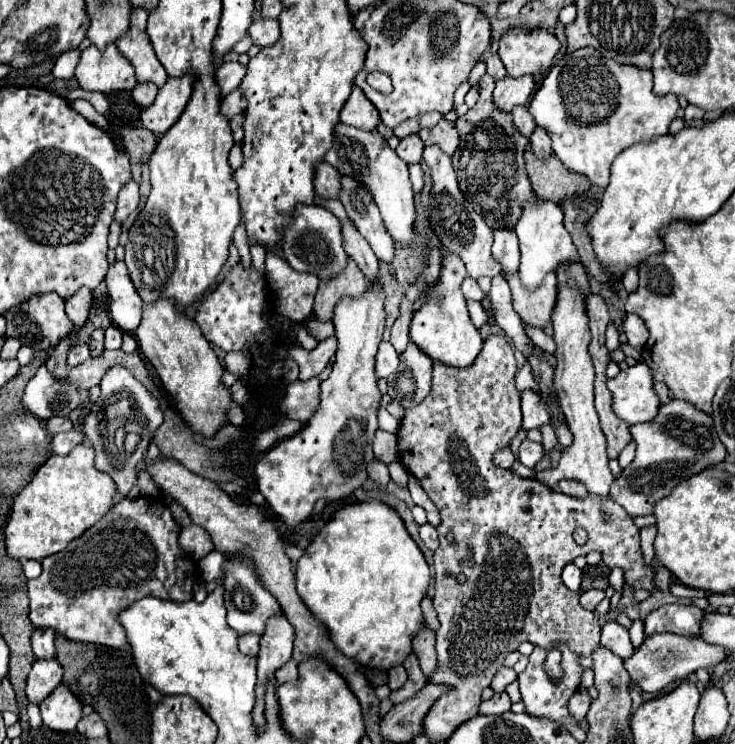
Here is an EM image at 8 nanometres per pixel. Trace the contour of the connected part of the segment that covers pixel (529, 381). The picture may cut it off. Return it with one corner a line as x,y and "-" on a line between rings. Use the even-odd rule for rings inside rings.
526,364
526,370
518,370
518,374
516,374
516,388
518,388
518,390
532,388
532,390
540,392
540,390
538,390
538,386
536,386
536,380
534,380
532,370
530,370
530,366
528,366
528,364

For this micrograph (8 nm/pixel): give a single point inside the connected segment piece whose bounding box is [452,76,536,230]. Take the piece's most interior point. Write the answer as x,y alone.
489,164

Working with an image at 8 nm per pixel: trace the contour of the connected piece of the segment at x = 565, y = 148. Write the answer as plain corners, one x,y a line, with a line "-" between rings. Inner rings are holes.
580,48
572,54
566,54
544,78
540,90
534,94
528,106
536,126
544,128
552,138
554,154
564,162
570,172
584,174
598,188
606,188
612,160
628,146
652,142
658,136
668,134
670,122
680,110
676,96
658,98
652,92
652,72
640,70
634,66
616,64
614,60
604,58
594,48

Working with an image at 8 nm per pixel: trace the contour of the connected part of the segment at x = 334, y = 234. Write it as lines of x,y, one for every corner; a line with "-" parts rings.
304,206
296,208
294,222
284,230
282,252
288,264
298,272
314,274
320,280
330,280
336,274
342,274
348,264
348,254
342,244
342,226
340,220
322,206

